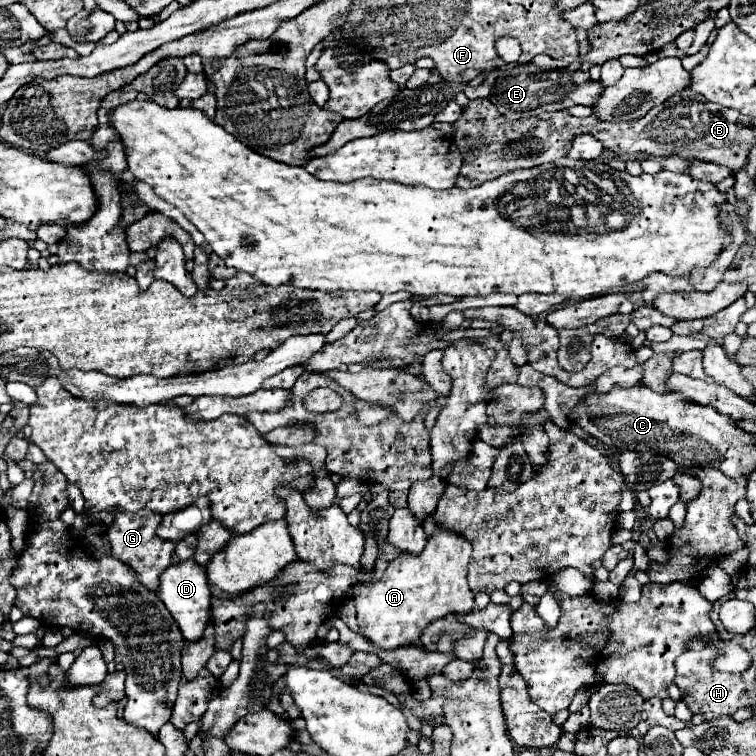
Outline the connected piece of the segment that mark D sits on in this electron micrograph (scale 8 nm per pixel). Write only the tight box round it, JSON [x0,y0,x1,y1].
[157,560,211,642]

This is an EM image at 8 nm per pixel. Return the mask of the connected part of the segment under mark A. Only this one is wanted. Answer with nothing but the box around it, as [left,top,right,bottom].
[353,526,473,650]

